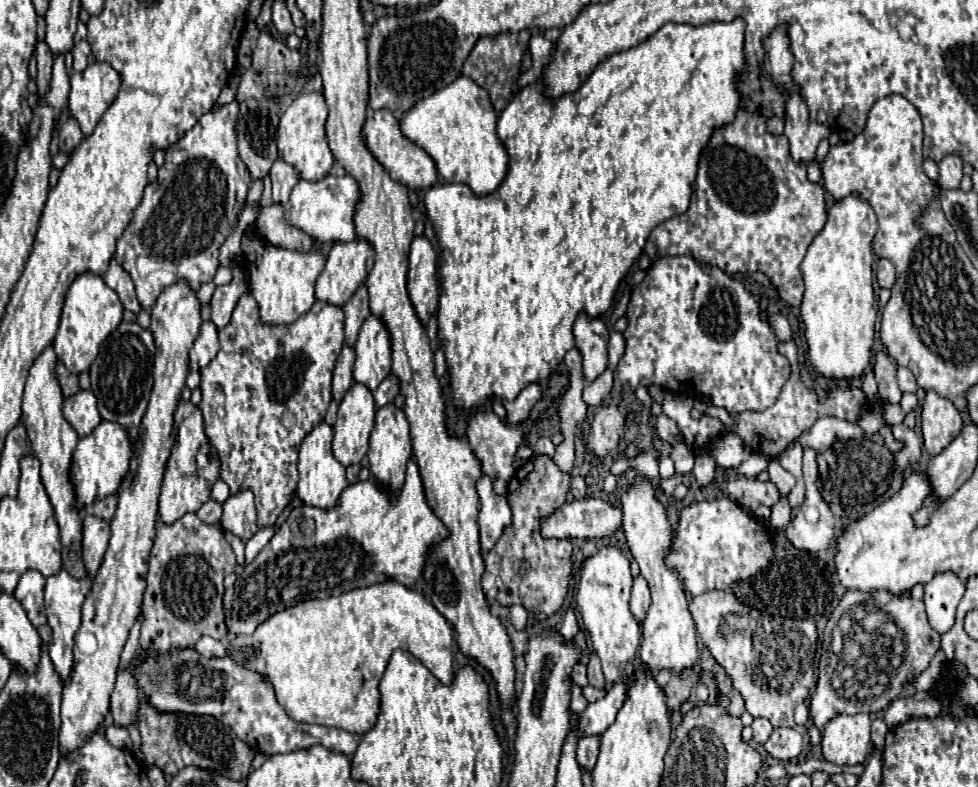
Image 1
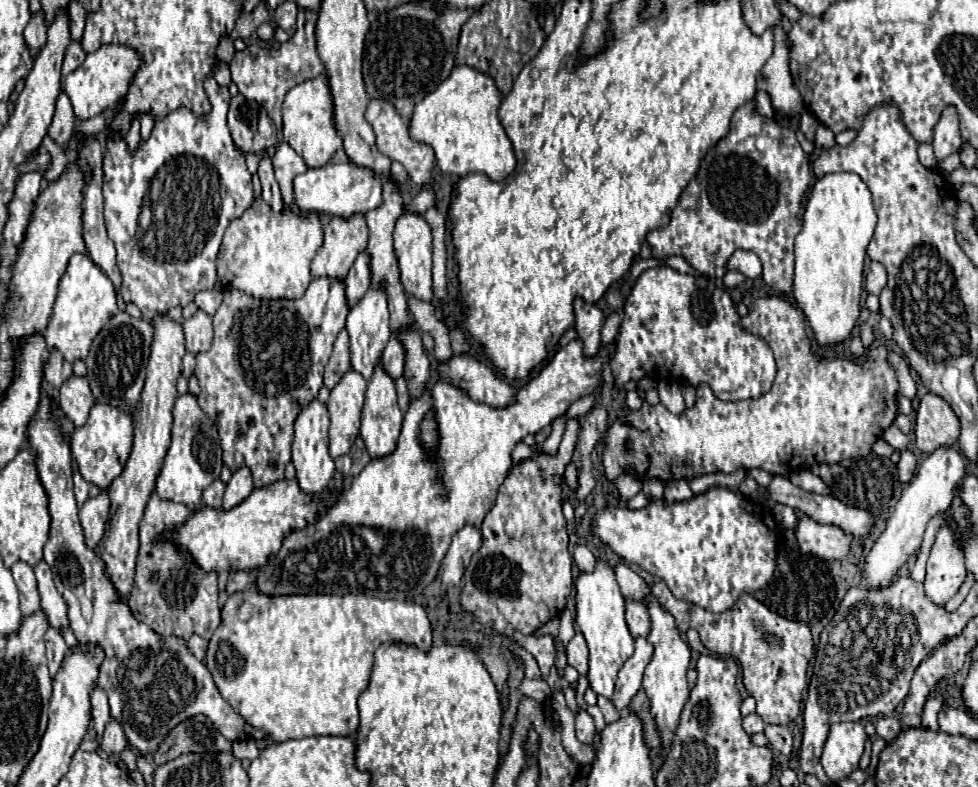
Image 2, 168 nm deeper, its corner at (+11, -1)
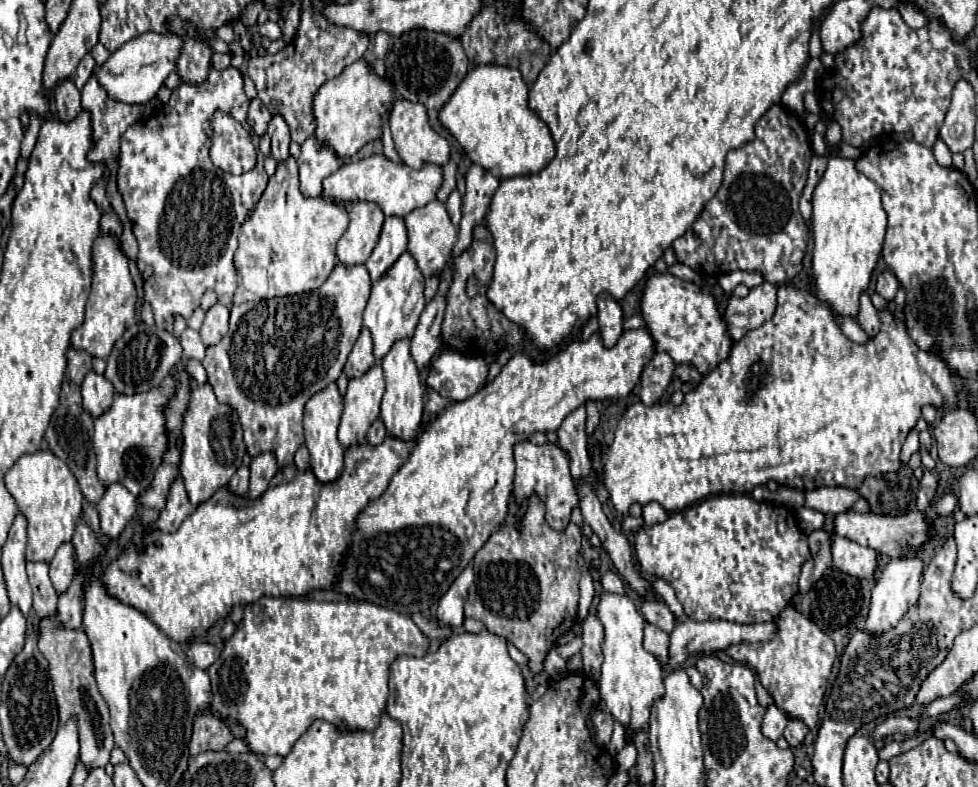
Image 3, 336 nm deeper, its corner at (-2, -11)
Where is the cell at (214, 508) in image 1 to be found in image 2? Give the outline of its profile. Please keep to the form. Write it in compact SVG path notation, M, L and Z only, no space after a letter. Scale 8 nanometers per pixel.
M216 479L210 487L204 489L204 495L202 495L204 505L206 505L206 507L212 507L212 509L220 509L224 489L226 489L226 485L224 485L220 479Z

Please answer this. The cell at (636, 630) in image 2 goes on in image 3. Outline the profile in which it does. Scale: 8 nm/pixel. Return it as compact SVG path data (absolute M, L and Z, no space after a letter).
M647 623L643 645L651 655L655 655L663 663L667 659L667 651L669 651L669 635L665 631L661 631L659 627L653 627Z

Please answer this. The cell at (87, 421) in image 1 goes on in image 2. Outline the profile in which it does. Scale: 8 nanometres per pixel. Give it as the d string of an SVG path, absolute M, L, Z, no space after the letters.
M72 375L58 393L58 403L64 411L64 415L74 423L74 427L78 429L80 425L84 425L84 421L88 419L88 413L94 405L92 399L92 391L88 387L88 381L84 377L76 377Z

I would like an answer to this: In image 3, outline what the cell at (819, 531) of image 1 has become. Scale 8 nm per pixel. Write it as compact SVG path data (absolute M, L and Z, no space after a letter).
M833 535L833 567L839 571L845 571L853 577L873 577L877 569L877 551L871 547L861 547L859 543L853 543L851 539Z

